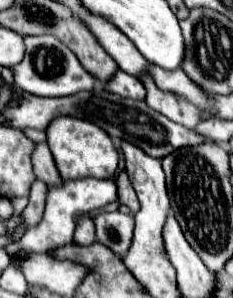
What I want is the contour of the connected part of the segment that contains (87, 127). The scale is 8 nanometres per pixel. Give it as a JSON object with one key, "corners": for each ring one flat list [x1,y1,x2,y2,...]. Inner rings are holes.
{"corners":[[58,116,46,128,46,142,52,150,60,176,66,180,78,180,86,176,112,178,118,168,118,152,112,144,112,138,92,122,70,116]]}

